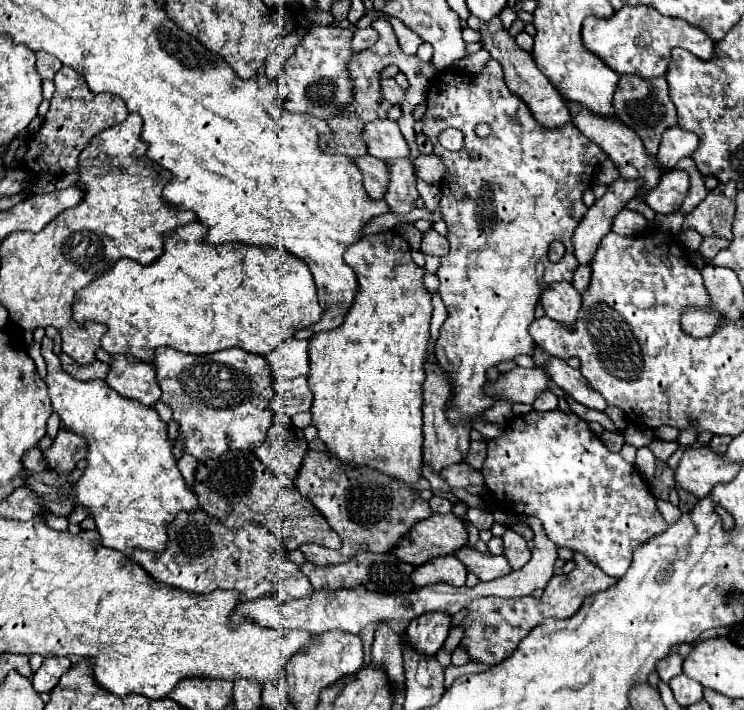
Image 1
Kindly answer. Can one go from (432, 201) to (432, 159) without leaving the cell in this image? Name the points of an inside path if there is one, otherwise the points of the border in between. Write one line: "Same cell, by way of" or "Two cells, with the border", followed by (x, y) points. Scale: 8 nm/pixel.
Two cells, with the border (415, 174), (419, 175), (423, 180), (425, 180), (425, 182), (434, 185), (434, 187), (440, 187)

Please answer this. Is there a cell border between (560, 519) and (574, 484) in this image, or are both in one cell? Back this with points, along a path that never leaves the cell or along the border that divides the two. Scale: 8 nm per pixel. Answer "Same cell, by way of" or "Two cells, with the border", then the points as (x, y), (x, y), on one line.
Same cell, by way of (572, 495)

